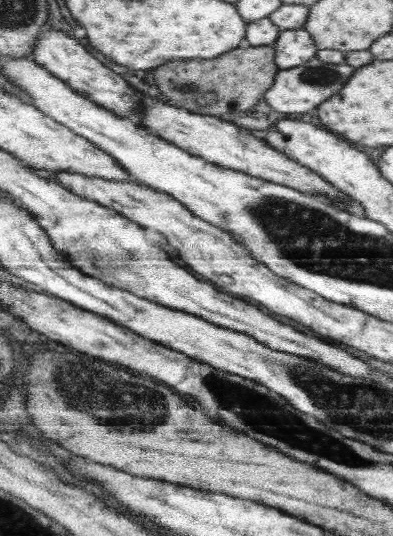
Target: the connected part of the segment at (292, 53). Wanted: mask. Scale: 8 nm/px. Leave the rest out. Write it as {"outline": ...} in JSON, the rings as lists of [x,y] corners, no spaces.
{"outline":[[[303,29],[284,30],[275,44],[277,63],[282,70],[293,69],[309,63],[319,55],[320,47],[313,34]]]}

